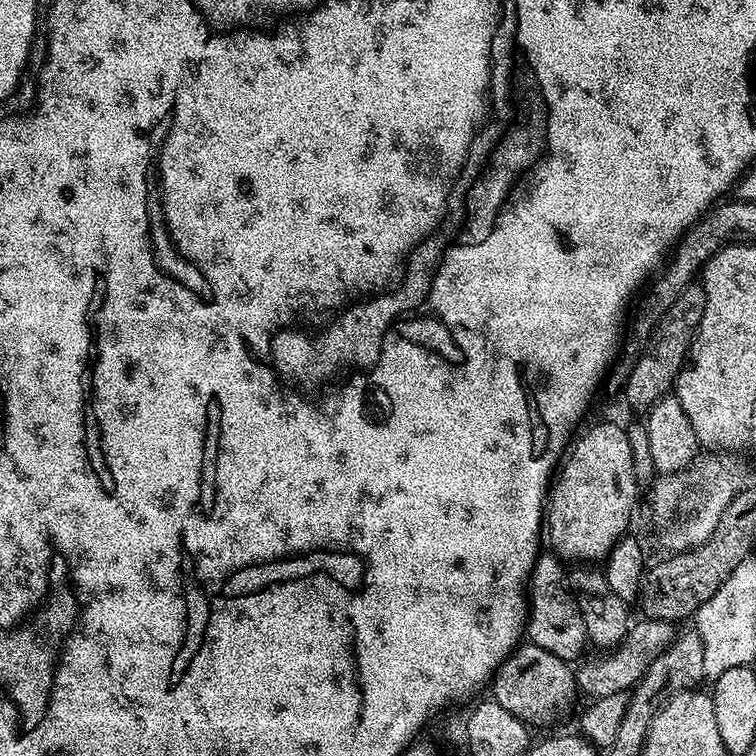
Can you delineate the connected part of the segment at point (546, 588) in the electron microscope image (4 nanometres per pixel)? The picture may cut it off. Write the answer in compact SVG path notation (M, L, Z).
M541 551L532 567L530 577L530 603L526 636L531 643L558 654L558 658L576 662L585 655L584 644L589 643L586 622L582 622L582 610L576 601L576 592L570 587L569 577L564 576L565 561L551 551Z

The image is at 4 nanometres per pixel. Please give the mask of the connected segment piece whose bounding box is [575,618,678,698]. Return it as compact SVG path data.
M640 618L637 624L635 621L629 627L621 644L600 654L600 657L588 654L579 661L578 667L575 669L577 689L583 695L585 692L588 698L628 692L636 687L636 683L644 677L646 670L650 670L650 662L654 662L654 658L658 658L658 654L662 654L668 649L677 635L677 625L671 620Z

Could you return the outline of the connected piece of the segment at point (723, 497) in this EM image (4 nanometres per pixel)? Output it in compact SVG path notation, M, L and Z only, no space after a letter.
M708 450L681 472L657 477L650 490L650 508L659 542L671 553L686 552L708 541L726 506L741 491L748 478L739 459Z

